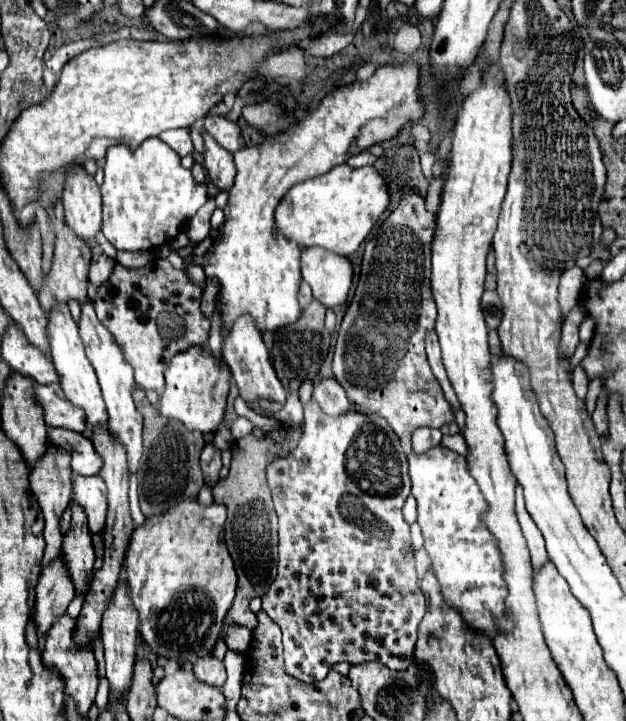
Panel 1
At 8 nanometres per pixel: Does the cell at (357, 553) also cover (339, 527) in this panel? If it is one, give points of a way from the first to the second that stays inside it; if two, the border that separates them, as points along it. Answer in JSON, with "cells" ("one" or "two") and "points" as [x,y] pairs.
{"cells":"one","points":[[345,542]]}

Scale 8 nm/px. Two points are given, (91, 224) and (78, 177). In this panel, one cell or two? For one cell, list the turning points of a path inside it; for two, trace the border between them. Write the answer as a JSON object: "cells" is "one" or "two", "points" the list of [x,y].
{"cells":"one","points":[[82,206]]}

